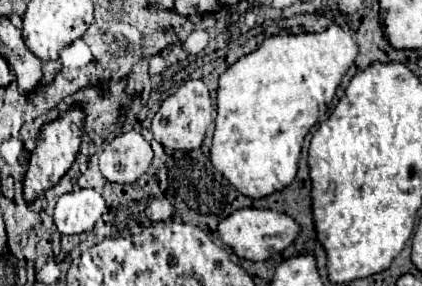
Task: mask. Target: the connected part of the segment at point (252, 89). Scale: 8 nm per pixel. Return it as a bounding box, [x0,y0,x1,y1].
[209,25,357,197]

